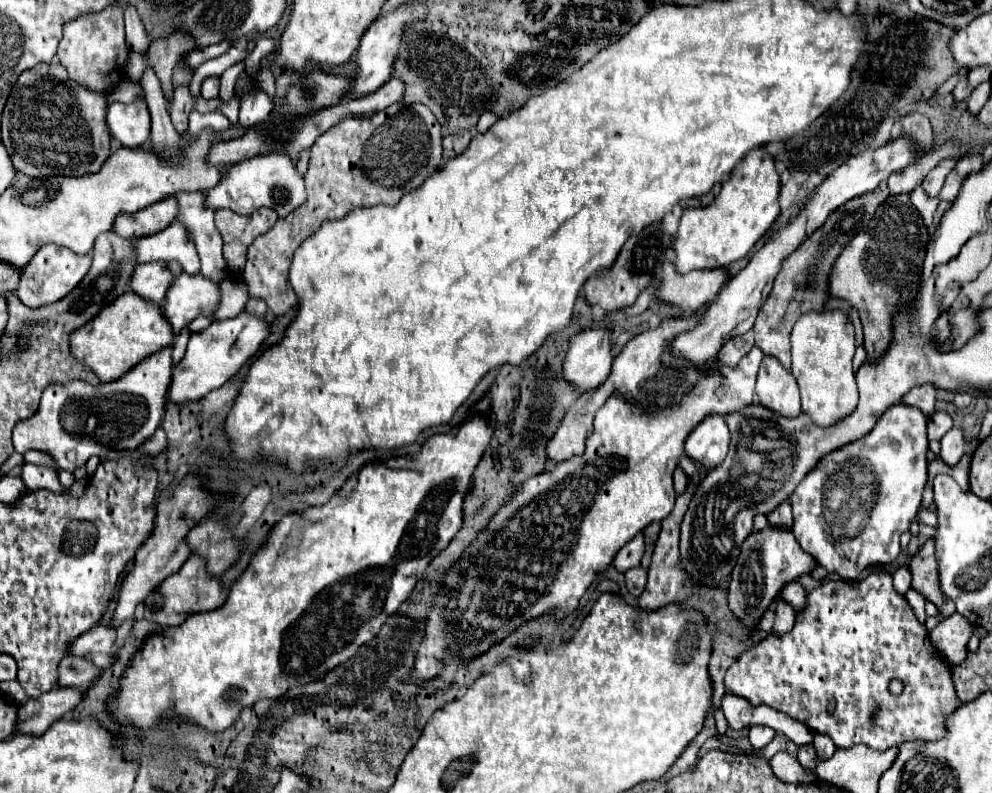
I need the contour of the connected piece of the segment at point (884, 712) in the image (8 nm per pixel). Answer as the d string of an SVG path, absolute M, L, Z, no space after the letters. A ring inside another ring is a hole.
M887 571L871 573L869 577L865 577L863 581L859 581L853 587L847 585L847 583L843 583L843 581L827 581L823 585L819 585L817 589L813 589L809 593L809 601L807 601L805 611L797 613L795 627L787 635L769 635L767 639L763 639L755 647L743 651L743 655L727 669L725 689L727 689L727 693L739 695L739 697L747 699L753 705L769 705L771 709L789 715L791 719L801 721L813 733L825 733L825 735L829 735L833 739L833 743L837 747L841 747L841 749L847 749L847 747L857 745L857 743L863 743L863 745L869 745L869 747L873 747L877 751L885 751L887 747L895 747L895 745L901 745L901 743L913 741L913 739L929 739L929 741L935 741L935 739L939 739L939 737L945 735L945 717L951 715L961 705L959 699L957 699L955 687L953 687L949 663L935 649L935 645L929 639L927 627L917 621L917 617L915 617L913 609L909 607L909 603L905 601L905 597L899 595L893 589L893 579L891 579L891 573L887 573ZM891 679L899 679L903 683L903 693L897 695L897 697L889 693L889 681ZM831 697L837 701L837 707L835 707L835 713L833 715L827 713L827 703L829 703Z

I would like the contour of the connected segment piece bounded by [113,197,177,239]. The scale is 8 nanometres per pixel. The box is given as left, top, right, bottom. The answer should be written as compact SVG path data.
M167 197L149 205L147 209L141 209L139 213L119 215L113 225L113 231L125 239L147 237L169 227L171 221L175 221L175 211L175 197Z

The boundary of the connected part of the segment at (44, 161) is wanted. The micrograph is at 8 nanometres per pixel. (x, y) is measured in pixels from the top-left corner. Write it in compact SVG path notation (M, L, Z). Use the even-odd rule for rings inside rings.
M41 63L39 67L33 67L25 71L15 87L11 89L11 95L7 99L5 111L3 111L3 145L7 147L11 161L17 171L29 175L29 177L51 177L51 175L69 175L69 177L81 177L89 175L101 169L103 161L111 155L111 135L107 131L107 103L103 93L87 91L81 83L75 83L69 79L67 69L63 65L55 63Z

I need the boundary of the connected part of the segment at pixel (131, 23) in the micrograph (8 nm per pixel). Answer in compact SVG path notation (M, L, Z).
M125 7L123 9L125 11L125 31L127 31L127 43L129 43L129 47L131 47L131 51L137 51L137 53L141 53L141 55L145 55L147 53L147 49L149 49L149 35L145 33L145 29L143 29L143 23L141 23L141 19L139 19L139 15L137 15L137 11L135 11L135 7Z

